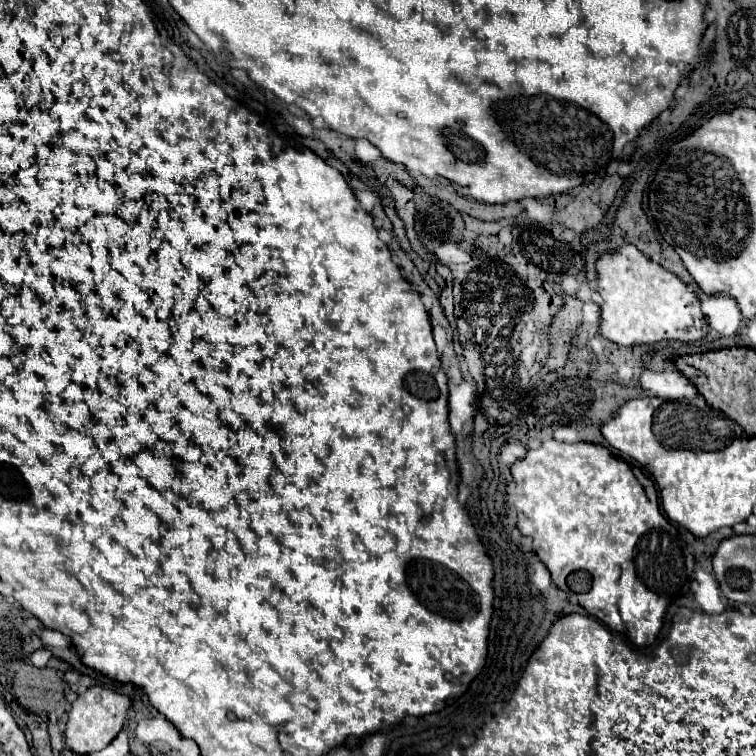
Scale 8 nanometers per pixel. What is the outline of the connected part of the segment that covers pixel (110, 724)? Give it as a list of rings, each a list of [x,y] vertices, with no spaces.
[[[89,687],[87,693],[77,697],[77,701],[69,711],[69,721],[65,729],[67,745],[79,755],[89,755],[105,749],[123,729],[129,711],[131,711],[131,697],[103,687]]]

